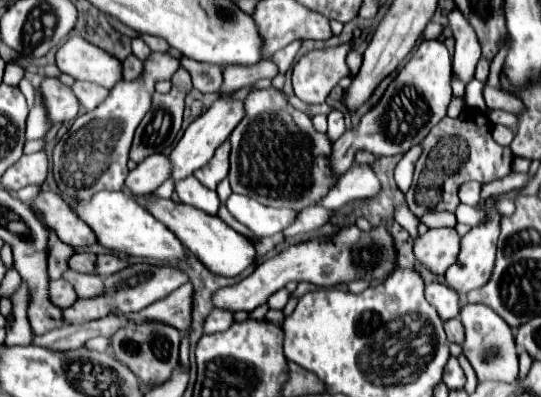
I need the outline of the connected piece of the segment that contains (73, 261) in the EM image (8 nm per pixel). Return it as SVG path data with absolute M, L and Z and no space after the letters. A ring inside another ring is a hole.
M74 253L68 259L68 267L78 271L78 273L92 273L94 271L94 259L96 259L94 253Z

